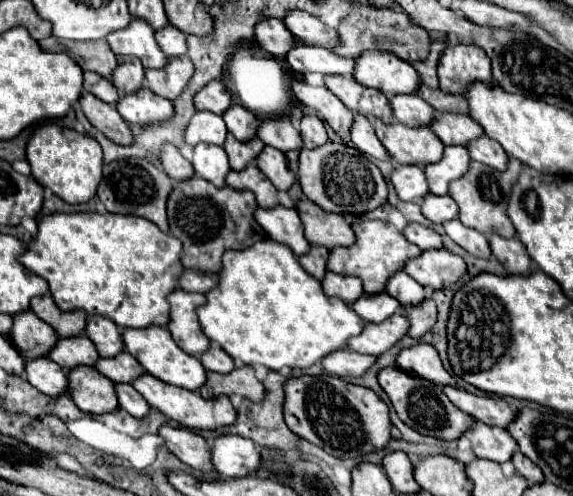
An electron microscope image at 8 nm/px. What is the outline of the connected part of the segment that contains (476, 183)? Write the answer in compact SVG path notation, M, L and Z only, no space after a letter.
M509 159L505 171L493 171L493 167L485 167L483 163L471 161L467 173L449 185L449 197L459 205L457 219L465 227L471 227L483 235L497 233L501 237L515 237L513 225L509 223L509 217L505 215L505 203L509 201L511 183L515 183L519 175L519 167L521 163L517 159Z

